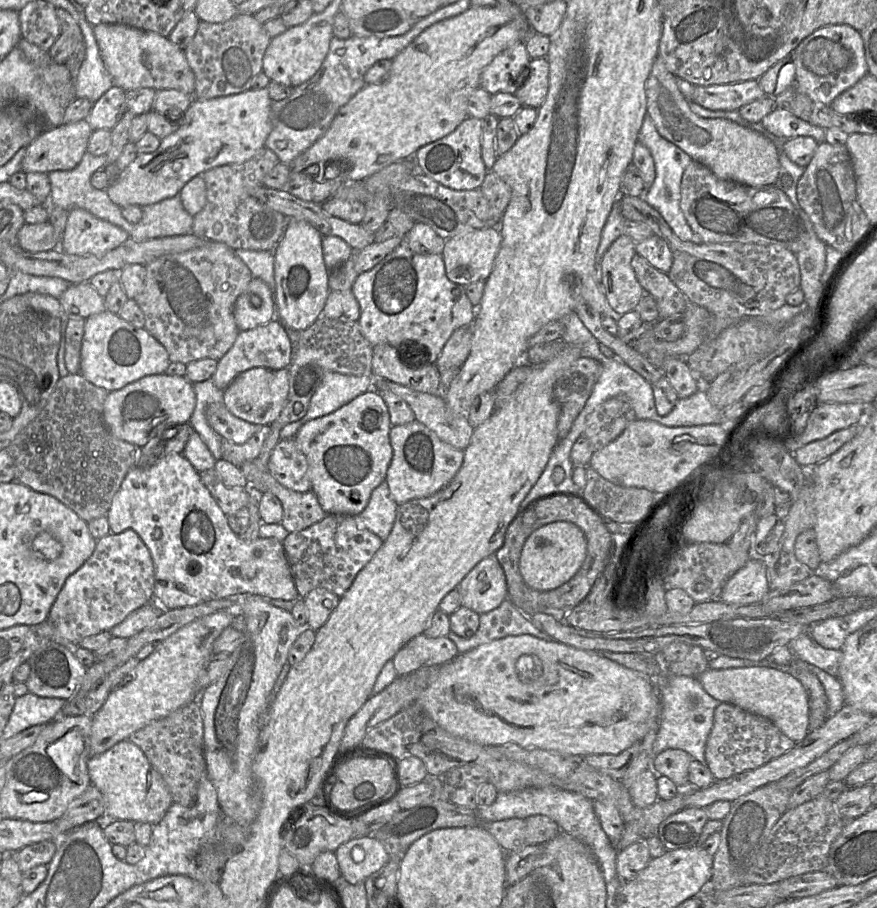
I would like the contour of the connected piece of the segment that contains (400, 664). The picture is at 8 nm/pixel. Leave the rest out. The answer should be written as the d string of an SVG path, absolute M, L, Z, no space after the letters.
M422 633L403 646L394 656L393 662L399 677L423 667L443 665L458 654L456 645L449 638L431 638Z

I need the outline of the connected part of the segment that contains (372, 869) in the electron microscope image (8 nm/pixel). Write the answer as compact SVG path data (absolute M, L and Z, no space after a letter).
M374 835L350 839L335 850L335 855L341 875L351 884L364 881L389 861L384 845Z

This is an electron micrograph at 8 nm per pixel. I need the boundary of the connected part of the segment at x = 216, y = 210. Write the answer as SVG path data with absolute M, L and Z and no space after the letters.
M262 147L252 158L245 162L221 165L200 174L206 184L206 203L202 210L192 217L191 233L207 240L222 242L234 250L273 252L282 239L290 219L260 202L256 198L256 190L265 187L263 185L264 177L279 162L279 158L272 150Z

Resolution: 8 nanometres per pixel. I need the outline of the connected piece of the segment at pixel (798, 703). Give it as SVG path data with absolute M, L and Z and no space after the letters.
M708 668L697 677L703 689L714 699L735 705L771 721L795 743L809 732L809 707L805 690L792 675L771 668Z

